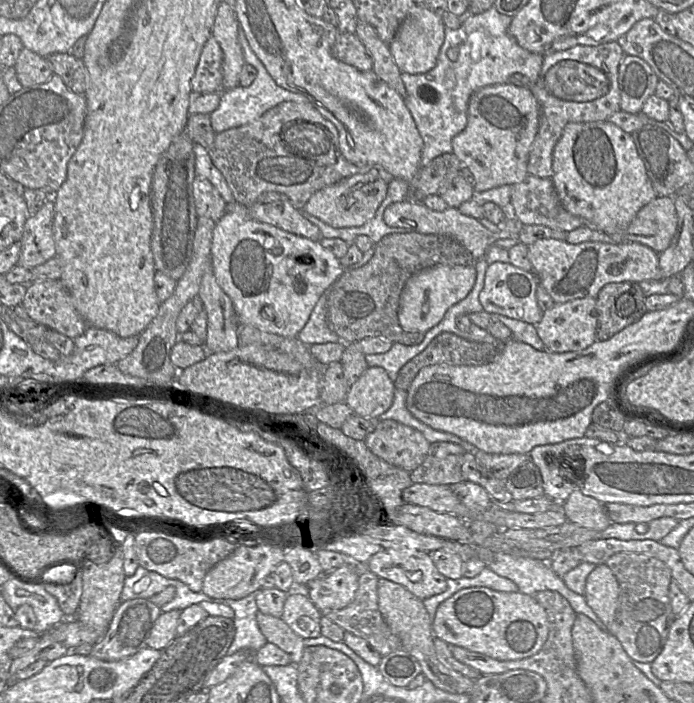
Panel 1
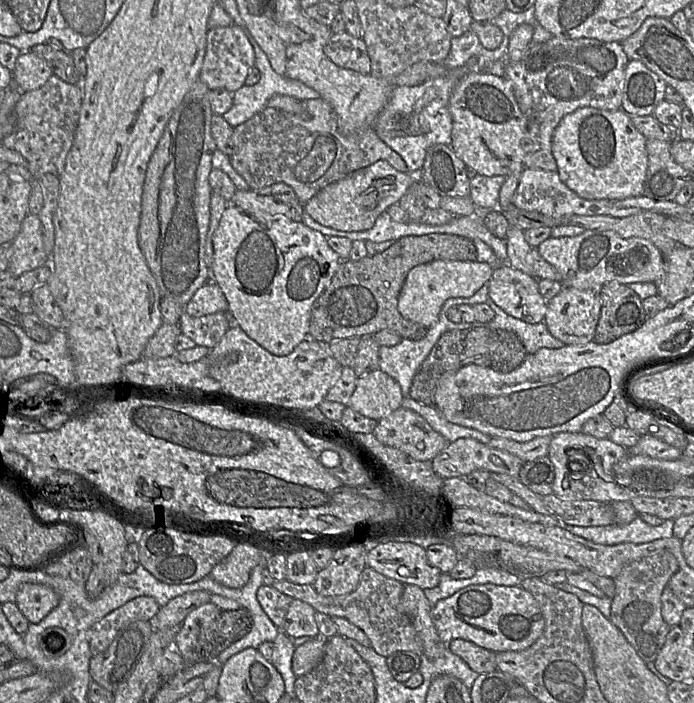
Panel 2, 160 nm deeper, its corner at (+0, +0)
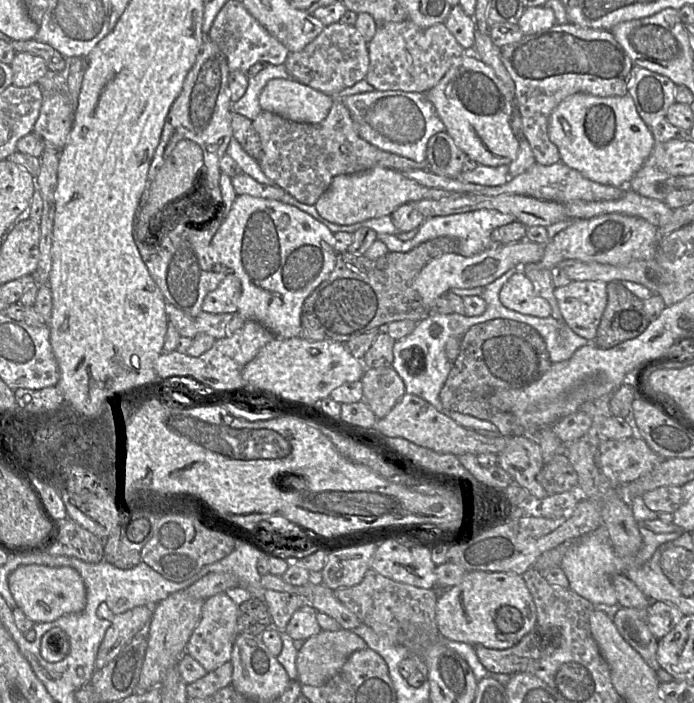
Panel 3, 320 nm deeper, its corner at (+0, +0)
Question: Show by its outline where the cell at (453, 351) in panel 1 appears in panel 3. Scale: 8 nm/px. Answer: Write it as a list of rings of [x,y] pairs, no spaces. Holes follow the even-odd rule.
[[[504,318],[492,319],[473,325],[461,339],[457,358],[452,363],[447,379],[440,391],[442,406],[454,412],[467,414],[475,418],[493,423],[504,437],[530,436],[537,440],[539,429],[525,429],[519,420],[510,412],[499,410],[489,403],[490,394],[494,389],[521,388],[538,380],[552,365],[546,344],[540,334],[531,326]]]

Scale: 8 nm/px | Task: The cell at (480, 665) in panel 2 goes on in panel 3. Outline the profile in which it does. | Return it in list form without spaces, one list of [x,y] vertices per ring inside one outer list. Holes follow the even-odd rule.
[[[536,609],[535,626],[514,646],[507,649],[489,649],[482,645],[472,646],[489,674],[513,675],[524,672],[532,661],[552,654],[561,645],[562,634],[558,627],[539,628]]]

